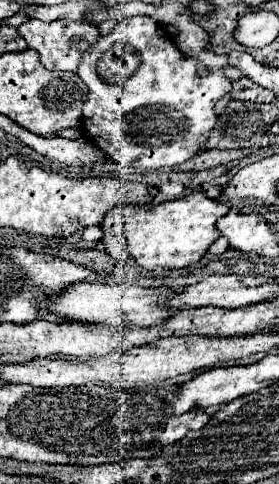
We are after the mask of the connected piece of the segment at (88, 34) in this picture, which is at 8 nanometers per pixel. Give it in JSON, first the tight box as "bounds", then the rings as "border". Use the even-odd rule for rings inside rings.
{"bounds":[17,20,101,72],"border":[[[27,20],[17,30],[23,34],[27,46],[39,52],[41,64],[47,70],[63,70],[63,72],[75,72],[77,66],[79,66],[81,56],[101,36],[99,28],[95,24],[89,24],[89,22],[71,22],[71,20],[55,20],[55,22]]]}

